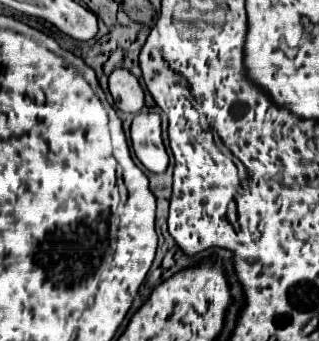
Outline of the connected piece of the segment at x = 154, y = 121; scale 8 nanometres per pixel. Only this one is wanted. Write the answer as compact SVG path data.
M139 113L131 123L131 145L135 157L151 173L163 173L169 157L161 139L161 119L157 113Z

